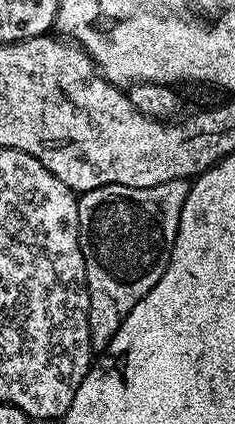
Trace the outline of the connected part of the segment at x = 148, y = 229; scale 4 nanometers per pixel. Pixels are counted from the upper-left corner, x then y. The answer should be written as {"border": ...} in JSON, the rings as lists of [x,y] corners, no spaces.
{"border":[[[185,179],[165,181],[161,185],[148,187],[130,187],[129,185],[101,185],[92,191],[84,191],[78,196],[79,201],[79,244],[85,261],[87,274],[87,292],[89,293],[89,337],[92,352],[102,353],[113,341],[121,321],[161,281],[171,259],[171,250],[179,232],[181,209],[189,183]]]}

